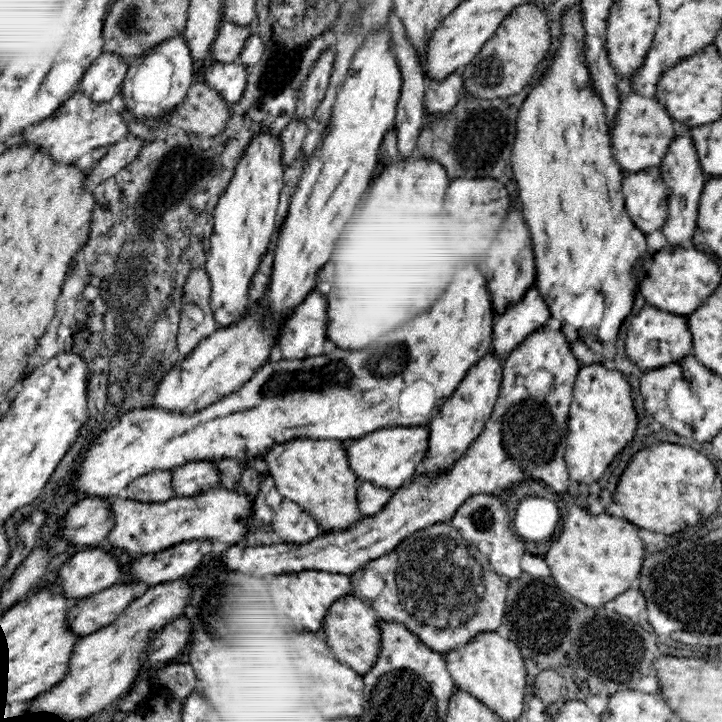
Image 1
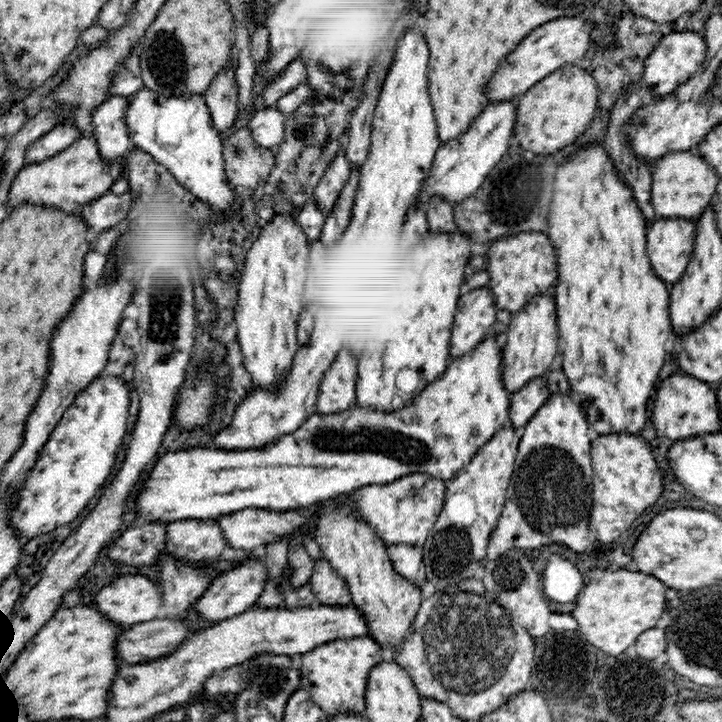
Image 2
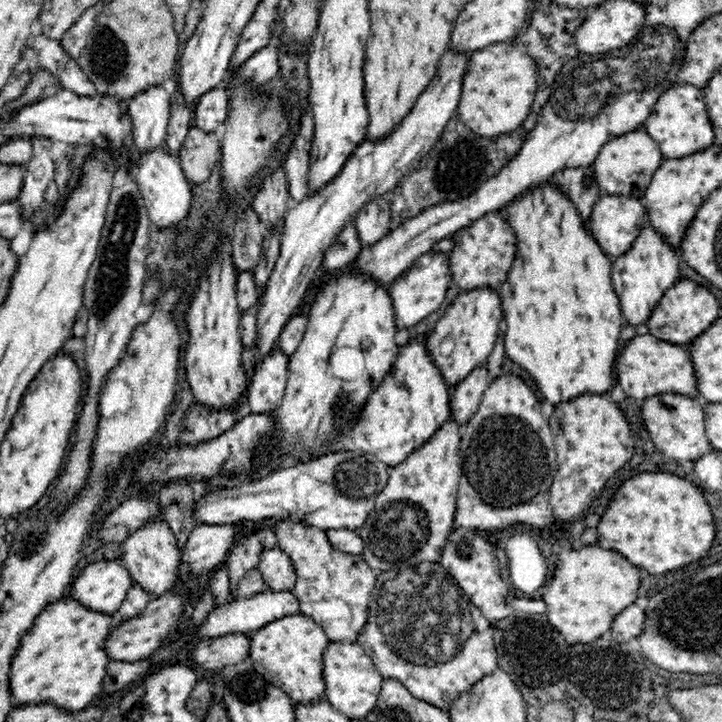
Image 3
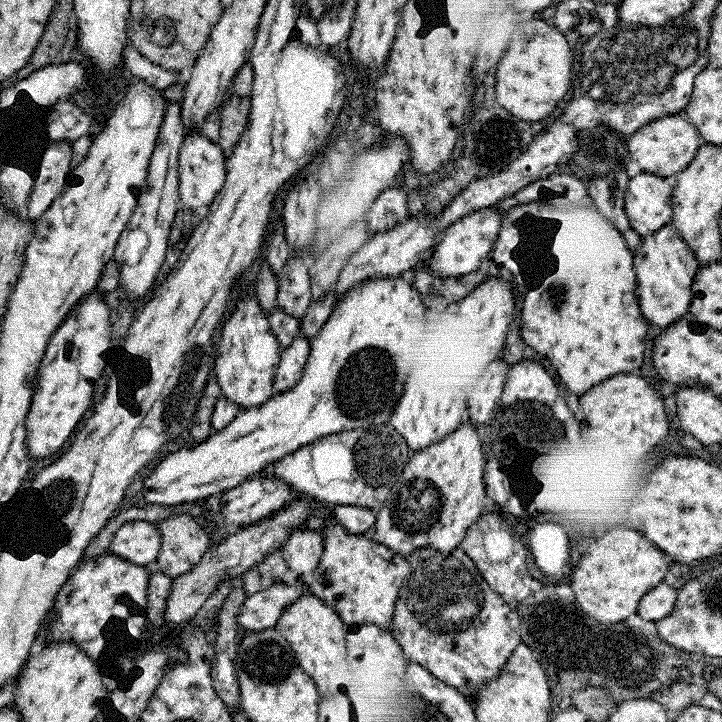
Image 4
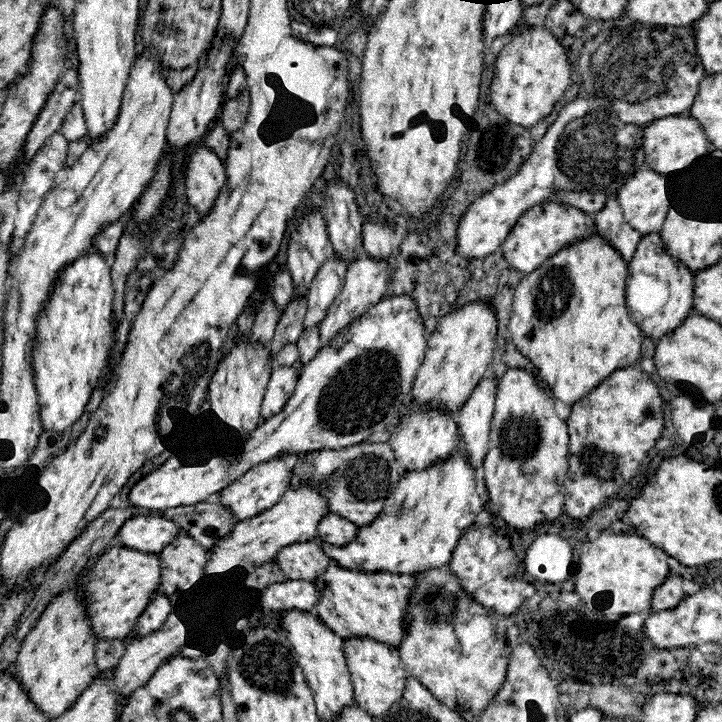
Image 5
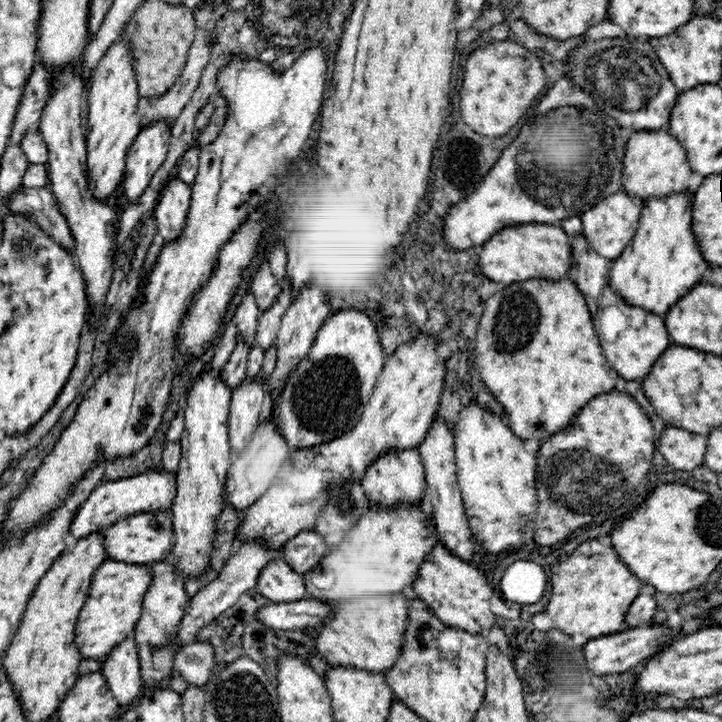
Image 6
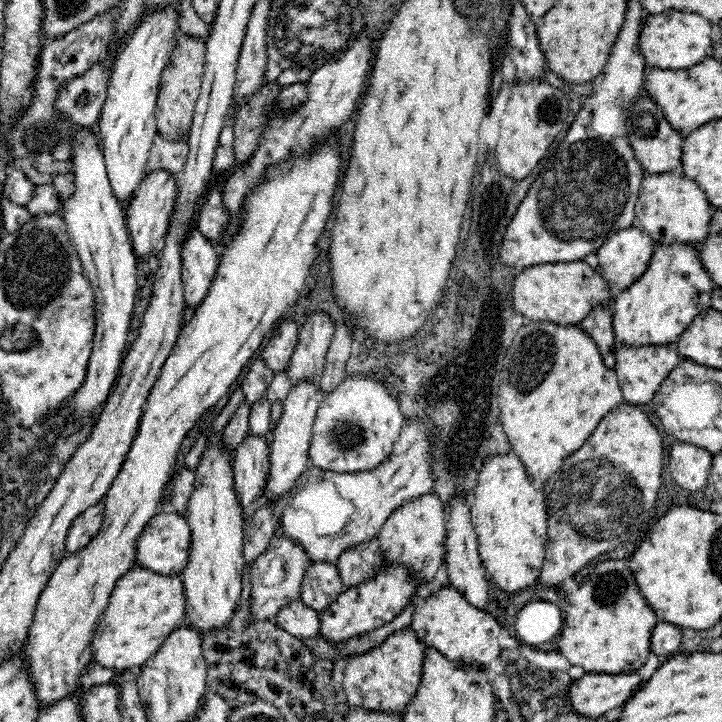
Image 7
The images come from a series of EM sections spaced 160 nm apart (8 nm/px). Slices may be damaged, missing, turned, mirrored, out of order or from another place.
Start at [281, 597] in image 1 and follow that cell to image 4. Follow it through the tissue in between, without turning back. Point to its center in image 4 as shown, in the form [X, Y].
[318, 636]

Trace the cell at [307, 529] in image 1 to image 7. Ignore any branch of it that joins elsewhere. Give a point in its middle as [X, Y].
[296, 619]

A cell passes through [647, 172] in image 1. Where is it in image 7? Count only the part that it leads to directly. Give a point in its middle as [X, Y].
[622, 260]

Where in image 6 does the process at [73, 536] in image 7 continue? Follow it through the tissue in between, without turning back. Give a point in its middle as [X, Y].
[152, 491]

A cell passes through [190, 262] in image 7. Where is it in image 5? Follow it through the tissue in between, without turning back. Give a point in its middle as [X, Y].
[207, 173]

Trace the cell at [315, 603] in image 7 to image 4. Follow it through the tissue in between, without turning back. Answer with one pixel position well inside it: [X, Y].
[355, 519]

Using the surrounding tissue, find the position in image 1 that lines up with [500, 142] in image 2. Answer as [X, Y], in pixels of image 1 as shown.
[468, 89]

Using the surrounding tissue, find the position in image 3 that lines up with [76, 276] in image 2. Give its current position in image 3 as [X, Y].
[24, 273]

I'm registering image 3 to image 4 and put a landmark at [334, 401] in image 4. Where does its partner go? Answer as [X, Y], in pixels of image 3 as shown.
[310, 431]

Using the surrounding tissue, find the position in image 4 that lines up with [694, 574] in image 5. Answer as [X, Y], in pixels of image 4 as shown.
[696, 583]

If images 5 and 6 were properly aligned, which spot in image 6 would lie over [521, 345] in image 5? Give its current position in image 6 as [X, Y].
[487, 364]

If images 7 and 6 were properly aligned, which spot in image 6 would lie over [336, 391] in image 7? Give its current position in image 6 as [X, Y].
[322, 349]

